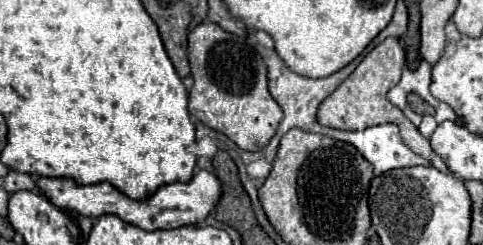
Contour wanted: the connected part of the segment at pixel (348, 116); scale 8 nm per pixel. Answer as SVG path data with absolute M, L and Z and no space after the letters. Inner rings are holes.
M388 37L384 39L380 45L376 45L364 59L362 63L354 69L354 73L332 93L328 95L316 113L316 121L320 125L332 127L332 129L348 129L348 131L362 131L366 127L372 125L380 125L380 123L396 123L400 127L402 133L402 141L418 155L426 157L438 171L448 171L446 163L442 161L442 157L438 157L432 147L430 141L426 137L420 135L420 131L410 123L410 119L404 117L404 113L394 107L388 99L386 93L388 89L392 89L398 81L400 81L400 73L404 67L404 49L400 45L400 41L396 37Z

